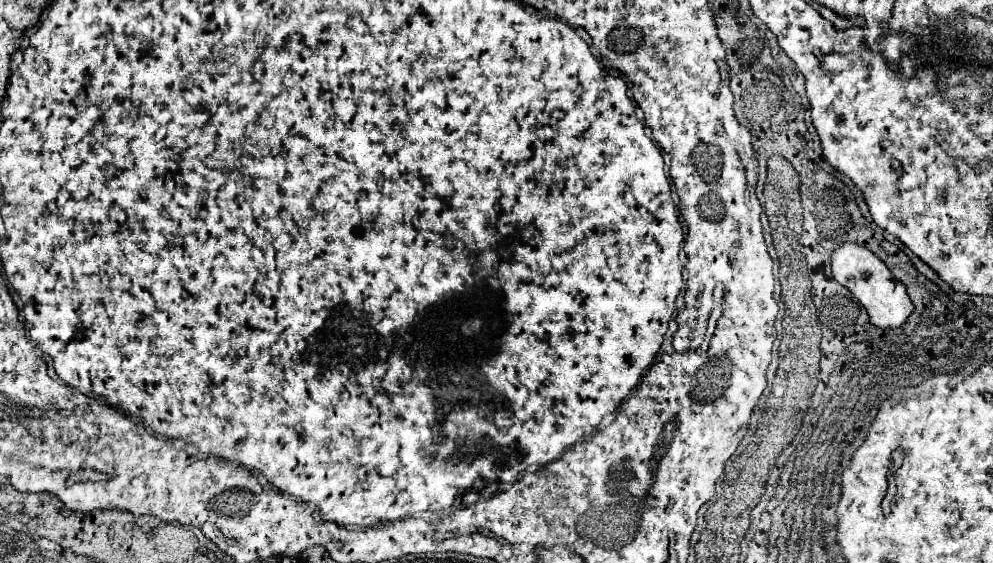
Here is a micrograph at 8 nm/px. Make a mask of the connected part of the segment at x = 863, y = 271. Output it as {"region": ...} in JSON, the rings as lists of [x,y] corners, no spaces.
{"region":[[[840,243],[834,253],[832,253],[832,273],[834,279],[844,285],[846,289],[850,289],[854,293],[854,297],[866,307],[870,321],[876,327],[882,329],[894,329],[906,323],[908,315],[912,313],[914,305],[904,289],[902,281],[896,281],[890,273],[888,267],[882,265],[882,261],[868,249],[864,249],[858,243]]]}

